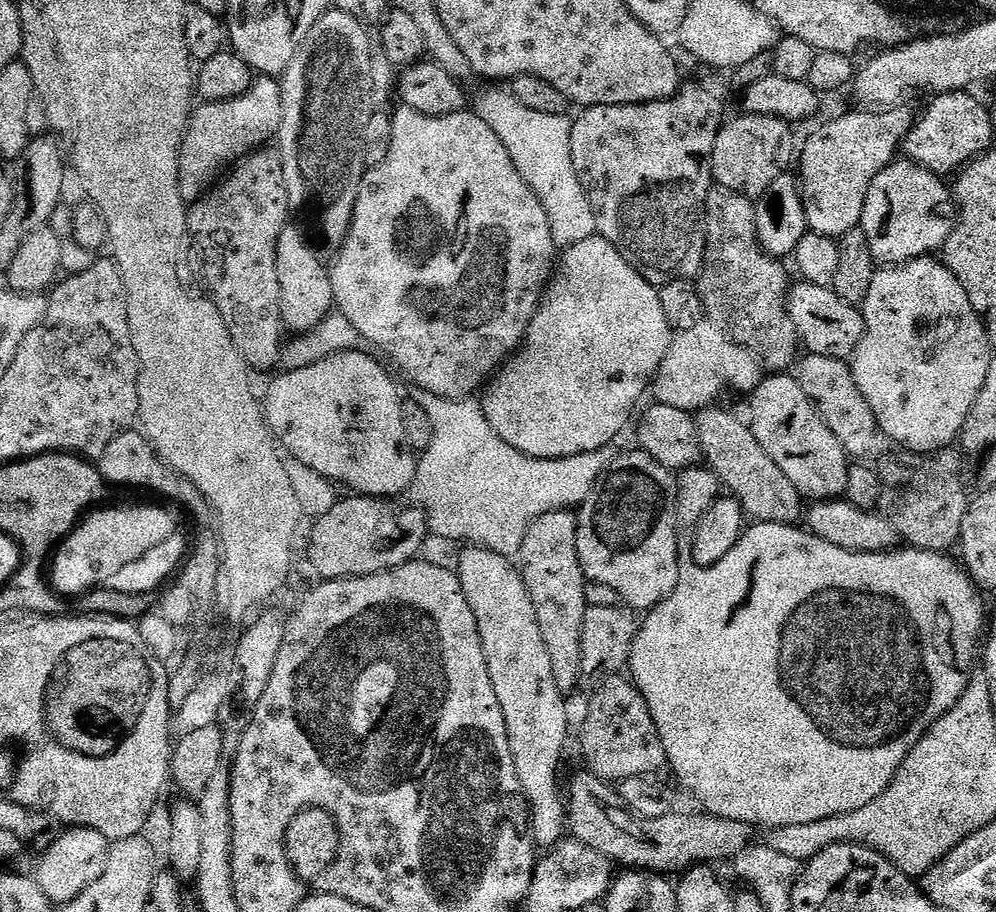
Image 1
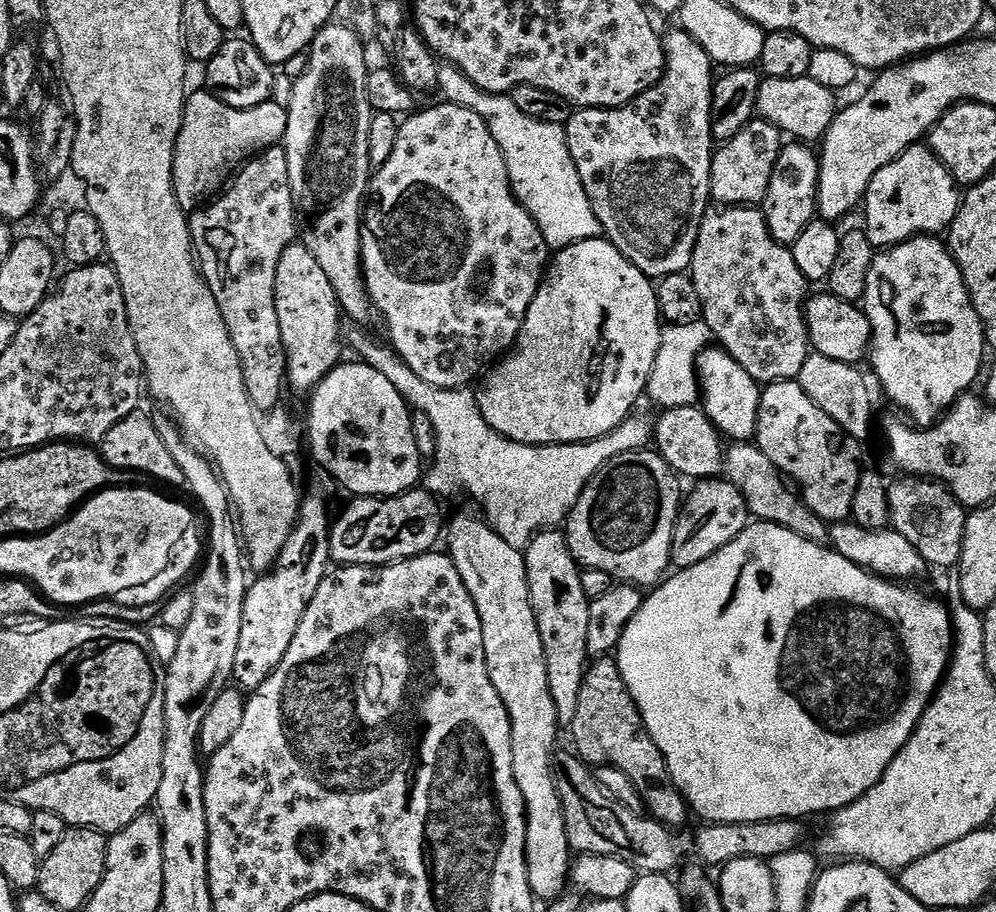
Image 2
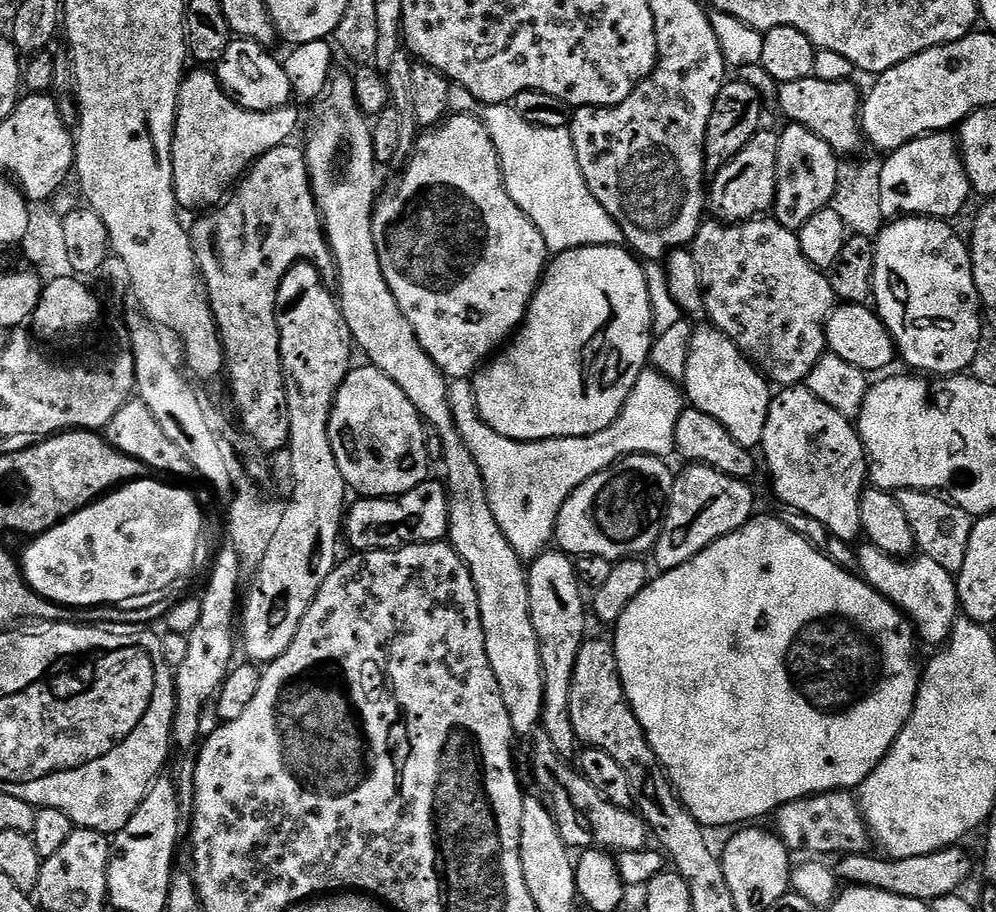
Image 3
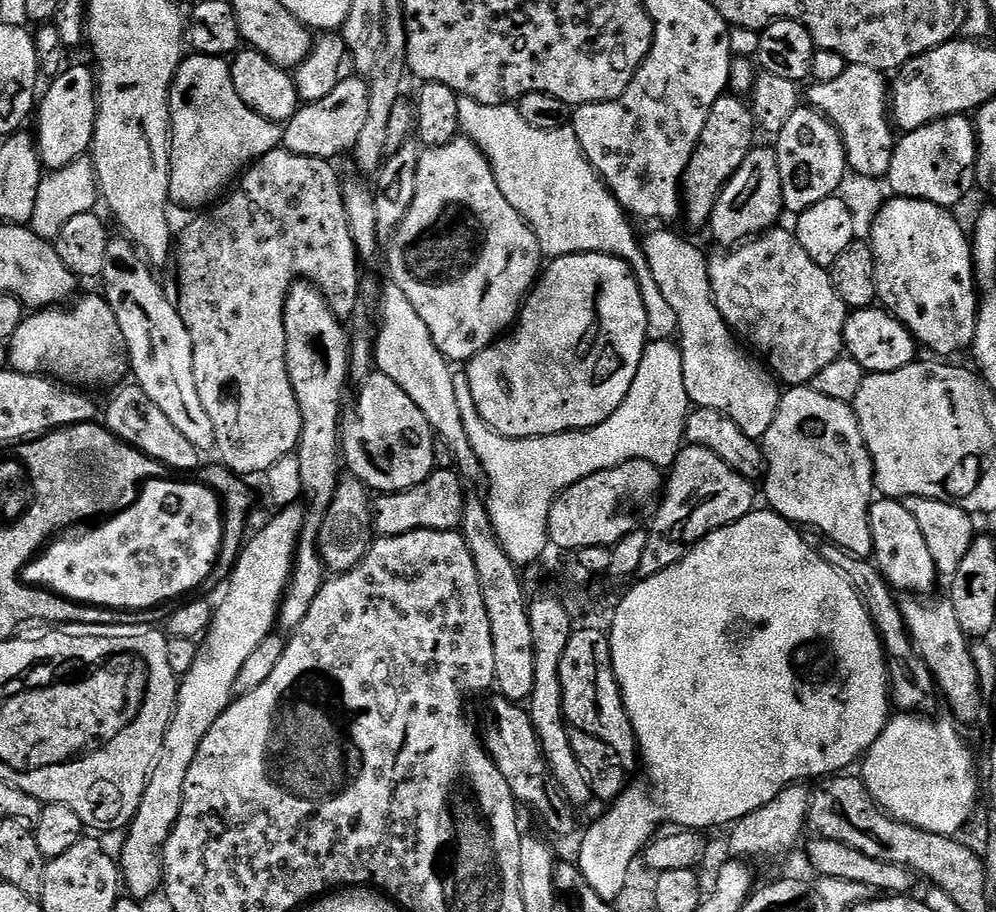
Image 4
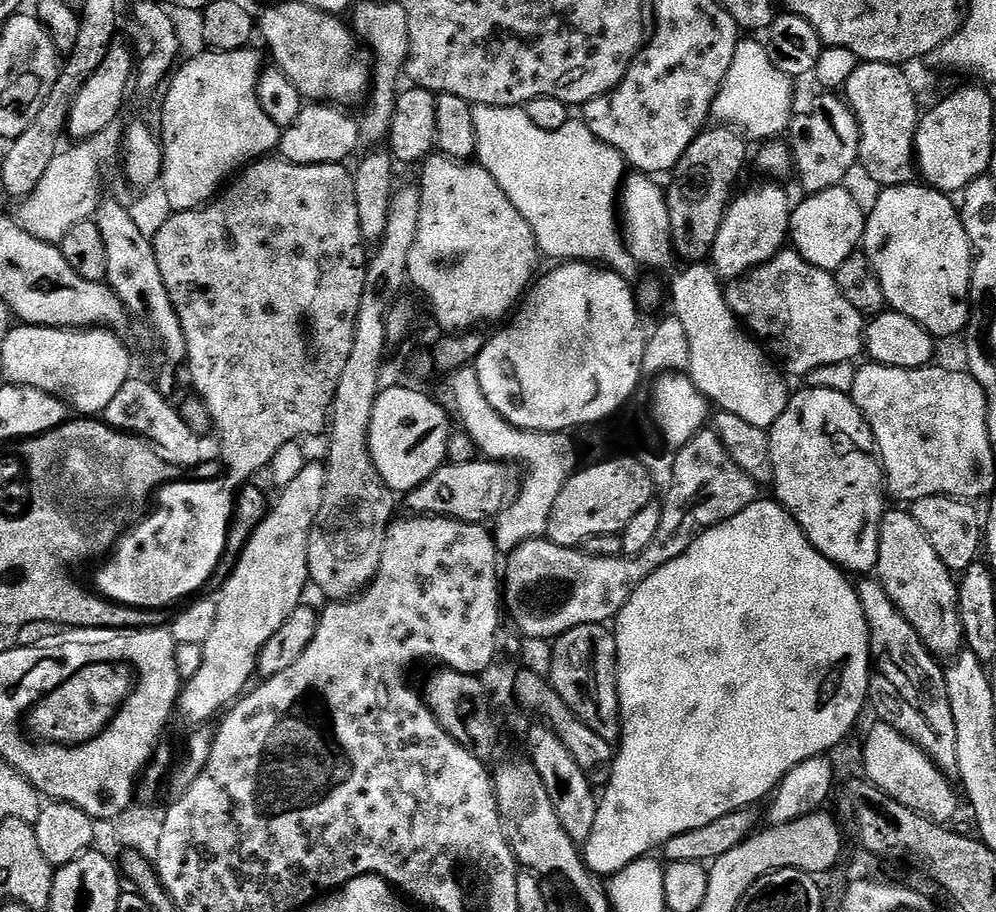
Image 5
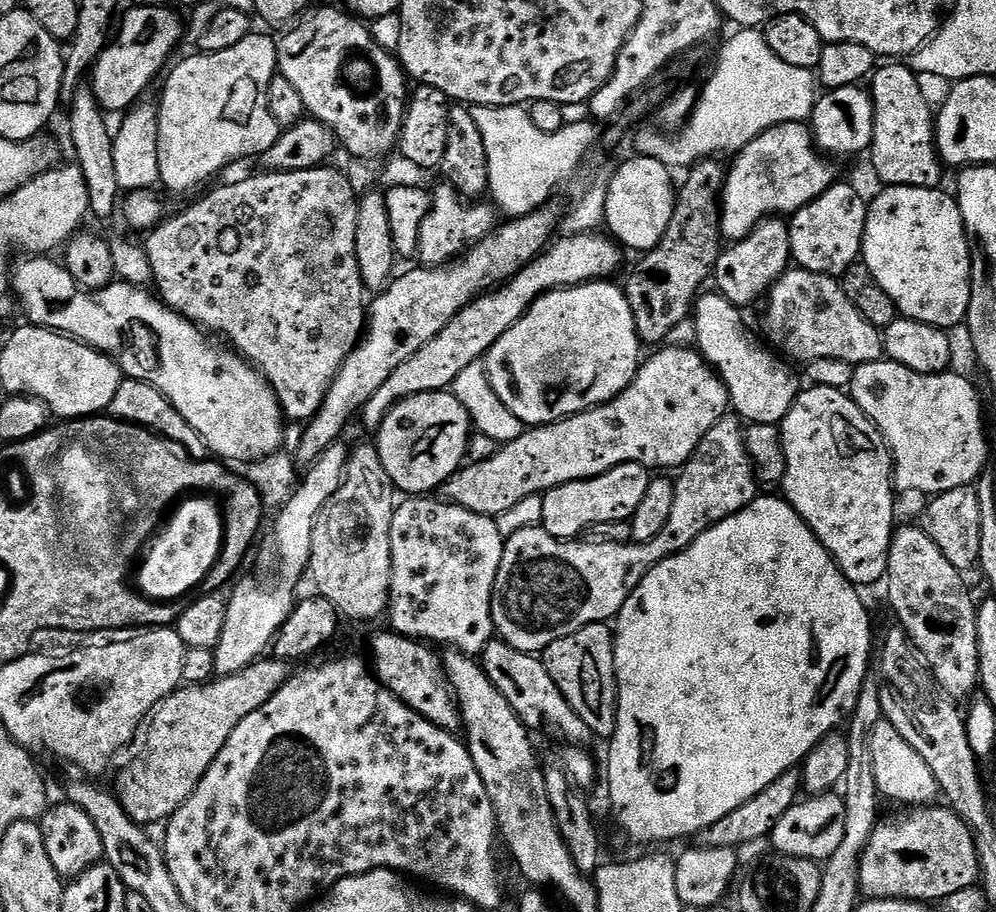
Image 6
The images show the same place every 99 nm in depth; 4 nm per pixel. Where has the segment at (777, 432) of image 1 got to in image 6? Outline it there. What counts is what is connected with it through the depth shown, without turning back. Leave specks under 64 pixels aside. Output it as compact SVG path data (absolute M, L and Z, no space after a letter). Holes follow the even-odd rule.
M815 386L805 387L799 393L799 396L786 412L779 429L784 443L784 453L786 454L786 474L782 485L783 499L787 500L788 505L804 519L806 526L810 526L812 533L822 542L824 549L832 555L833 562L840 567L842 574L851 584L854 586L876 584L879 580L881 583L885 579L888 570L888 551L890 550L894 525L898 520L896 514L897 493L894 491L892 482L893 458L884 436L874 427L870 417L853 402L847 391L838 388L817 388Z

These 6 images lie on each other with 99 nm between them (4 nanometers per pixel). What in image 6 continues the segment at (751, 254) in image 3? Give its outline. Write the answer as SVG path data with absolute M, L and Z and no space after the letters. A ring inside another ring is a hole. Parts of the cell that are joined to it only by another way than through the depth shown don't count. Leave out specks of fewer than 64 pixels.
M789 267L768 289L763 304L764 313L760 316L763 339L789 361L801 360L801 365L807 366L812 360L841 360L855 366L885 359L881 329L854 310L835 276Z

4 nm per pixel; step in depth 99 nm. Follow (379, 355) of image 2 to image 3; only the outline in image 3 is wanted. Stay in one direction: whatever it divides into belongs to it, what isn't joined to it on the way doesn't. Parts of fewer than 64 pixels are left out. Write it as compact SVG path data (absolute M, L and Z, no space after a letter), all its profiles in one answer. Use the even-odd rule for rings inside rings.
M646 370L634 382L634 390L630 390L630 398L622 406L618 418L606 426L606 430L598 430L598 434L589 436L566 436L563 440L538 440L525 442L511 440L495 430L480 417L480 411L476 408L476 399L472 389L471 379L454 380L448 385L448 397L454 414L454 422L462 434L464 441L468 443L470 454L474 454L474 462L482 470L482 478L486 482L486 490L490 498L490 510L494 510L494 518L498 526L502 526L502 534L510 542L512 549L520 555L520 559L531 562L546 550L544 544L553 539L556 531L556 519L570 494L586 482L586 478L594 478L602 470L606 470L617 460L623 460L626 456L659 456L668 458L676 452L676 431L678 430L678 418L684 413L686 407L685 393L677 381L666 378L661 372Z

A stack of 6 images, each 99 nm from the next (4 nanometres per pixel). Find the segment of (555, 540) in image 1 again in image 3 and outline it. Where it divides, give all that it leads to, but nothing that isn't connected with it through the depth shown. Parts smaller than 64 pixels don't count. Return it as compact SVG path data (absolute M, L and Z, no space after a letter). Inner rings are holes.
M545 550L527 565L526 571L530 622L534 622L534 634L538 638L544 679L544 705L539 727L542 735L554 742L554 750L558 750L560 756L572 758L577 755L578 741L574 722L570 722L570 686L574 678L574 662L578 662L580 647L589 635L586 600L584 604L580 597L582 585L576 578L573 557L559 550Z

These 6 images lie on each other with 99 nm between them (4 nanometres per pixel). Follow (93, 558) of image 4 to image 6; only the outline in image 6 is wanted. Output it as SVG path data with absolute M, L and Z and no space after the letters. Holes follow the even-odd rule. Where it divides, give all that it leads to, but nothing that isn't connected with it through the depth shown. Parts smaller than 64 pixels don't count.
M181 499L152 537L134 572L135 587L148 599L157 602L179 601L179 596L186 595L191 588L199 589L209 570L216 565L220 548L224 545L224 517L221 505L212 500L215 499Z

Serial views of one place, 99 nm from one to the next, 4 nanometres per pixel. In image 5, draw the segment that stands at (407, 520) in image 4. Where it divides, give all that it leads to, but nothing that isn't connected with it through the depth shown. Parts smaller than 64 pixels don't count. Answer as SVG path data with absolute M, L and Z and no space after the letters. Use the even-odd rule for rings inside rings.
M477 458L464 465L445 462L426 482L407 493L407 511L418 516L449 516L467 524L484 524L499 516L519 494L522 476L512 468L515 467L511 463L487 458Z

